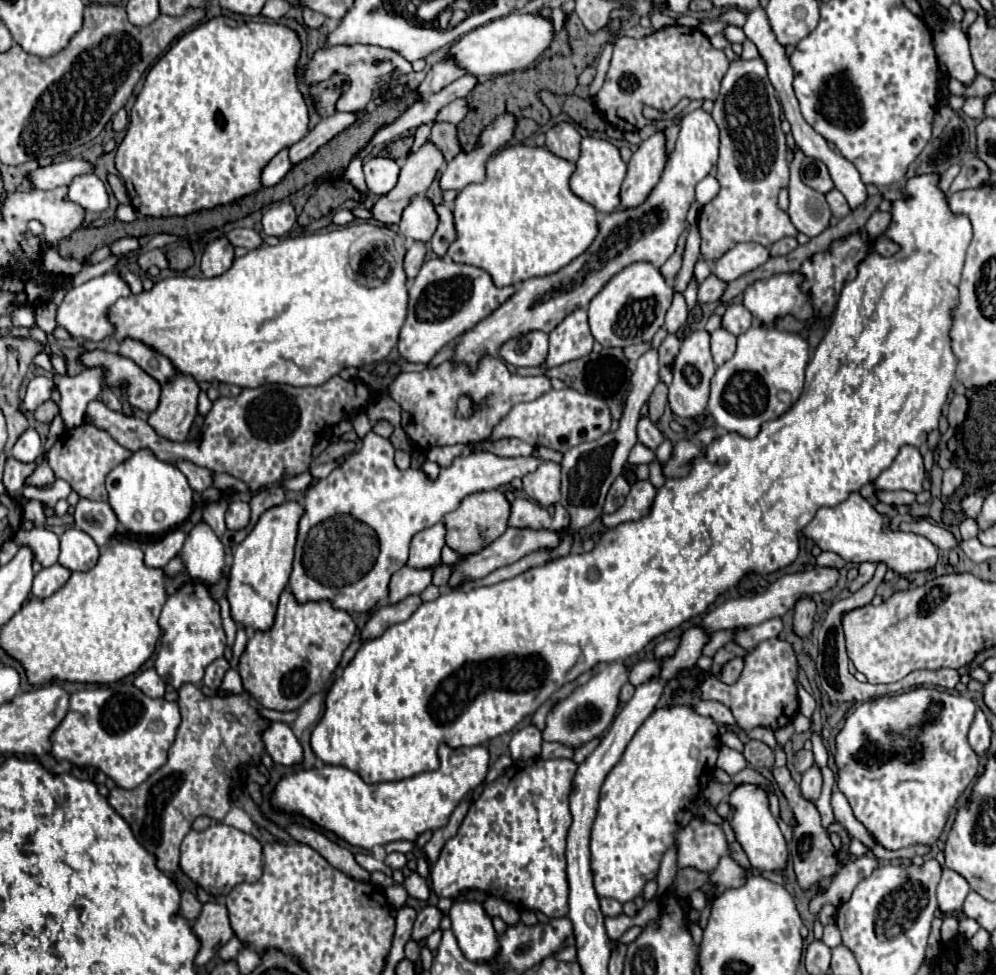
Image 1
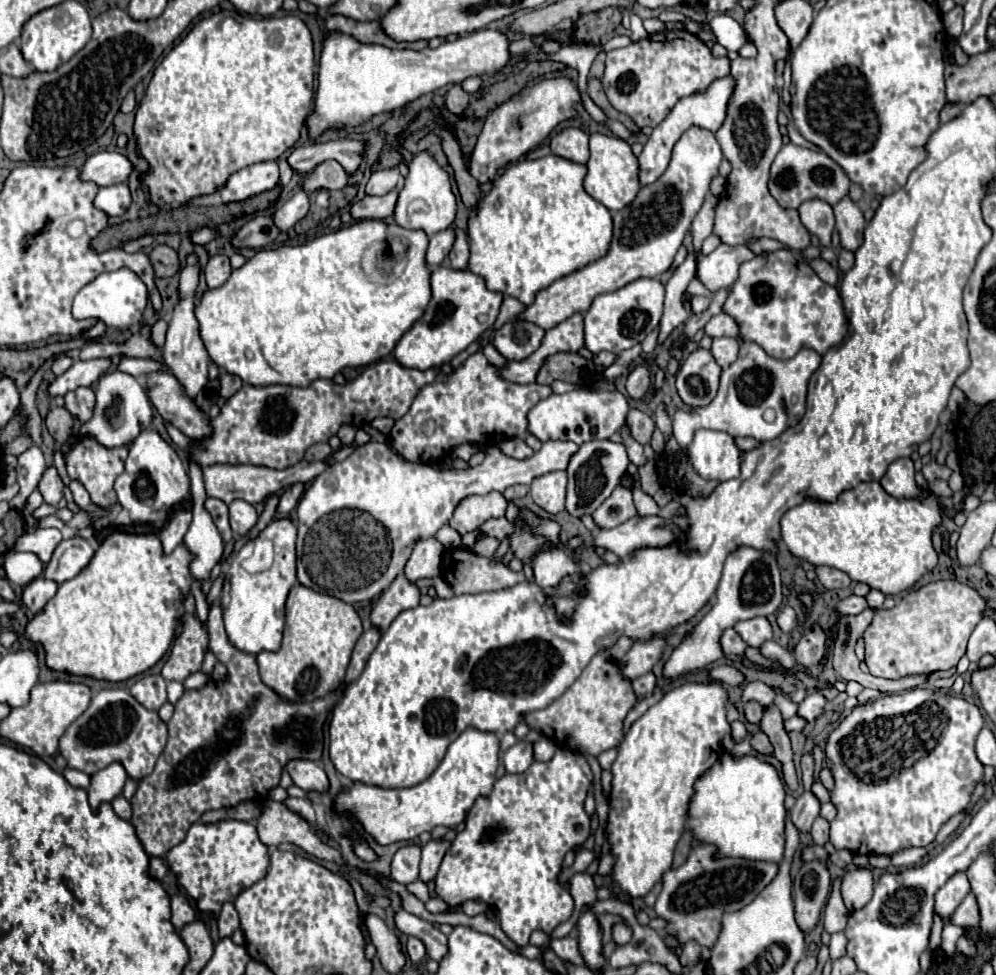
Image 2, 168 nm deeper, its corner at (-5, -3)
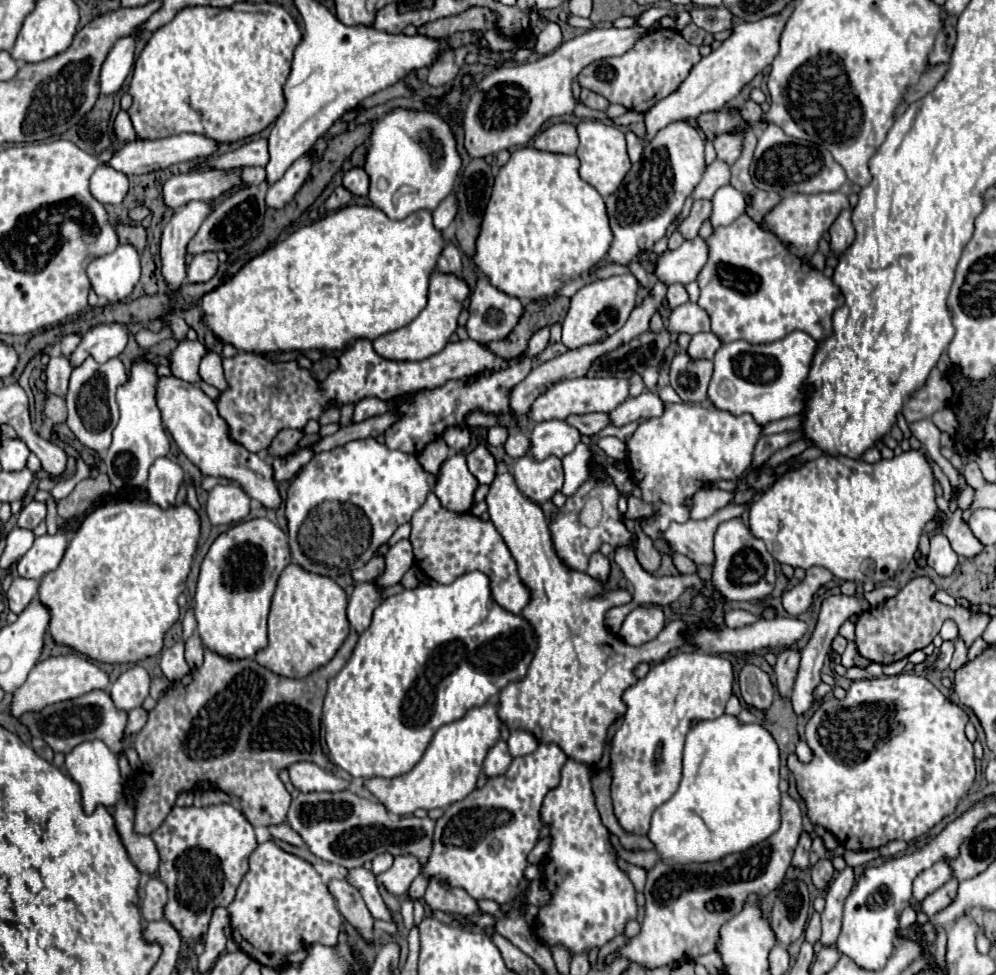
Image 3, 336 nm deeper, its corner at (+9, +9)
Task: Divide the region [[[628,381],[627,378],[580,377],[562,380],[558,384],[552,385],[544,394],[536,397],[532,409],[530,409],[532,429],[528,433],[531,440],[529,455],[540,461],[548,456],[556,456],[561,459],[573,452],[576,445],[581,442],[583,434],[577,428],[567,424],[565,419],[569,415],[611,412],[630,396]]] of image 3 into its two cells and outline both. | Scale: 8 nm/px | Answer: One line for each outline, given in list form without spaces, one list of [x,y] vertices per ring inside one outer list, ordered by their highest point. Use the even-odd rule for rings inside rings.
[[[580,377],[562,380],[536,397],[530,409],[530,422],[535,424],[550,420],[565,421],[569,415],[611,412],[630,396],[628,381],[627,378],[615,377]]]
[[[550,420],[532,424],[528,435],[531,440],[529,455],[540,461],[548,456],[564,458],[581,442],[583,434],[566,421]]]

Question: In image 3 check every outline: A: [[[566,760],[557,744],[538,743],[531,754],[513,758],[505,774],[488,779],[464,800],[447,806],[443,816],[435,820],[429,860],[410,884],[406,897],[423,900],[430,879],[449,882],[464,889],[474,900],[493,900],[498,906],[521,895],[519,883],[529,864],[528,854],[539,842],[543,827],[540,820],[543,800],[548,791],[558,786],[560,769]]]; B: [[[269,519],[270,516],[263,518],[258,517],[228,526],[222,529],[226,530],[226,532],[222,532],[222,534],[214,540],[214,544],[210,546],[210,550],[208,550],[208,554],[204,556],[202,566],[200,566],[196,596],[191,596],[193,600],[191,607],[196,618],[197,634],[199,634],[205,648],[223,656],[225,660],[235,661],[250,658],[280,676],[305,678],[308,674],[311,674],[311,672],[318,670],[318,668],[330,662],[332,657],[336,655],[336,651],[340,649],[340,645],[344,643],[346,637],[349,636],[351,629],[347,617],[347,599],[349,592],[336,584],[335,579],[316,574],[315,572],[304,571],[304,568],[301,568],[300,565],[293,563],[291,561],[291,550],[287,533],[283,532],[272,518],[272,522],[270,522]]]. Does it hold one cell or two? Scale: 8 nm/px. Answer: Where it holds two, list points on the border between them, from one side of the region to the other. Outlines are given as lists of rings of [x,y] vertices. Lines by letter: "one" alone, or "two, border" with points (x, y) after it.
A: one
B: two, border (292, 562), (277, 577), (266, 616), (266, 636), (268, 640), (265, 646), (253, 658)

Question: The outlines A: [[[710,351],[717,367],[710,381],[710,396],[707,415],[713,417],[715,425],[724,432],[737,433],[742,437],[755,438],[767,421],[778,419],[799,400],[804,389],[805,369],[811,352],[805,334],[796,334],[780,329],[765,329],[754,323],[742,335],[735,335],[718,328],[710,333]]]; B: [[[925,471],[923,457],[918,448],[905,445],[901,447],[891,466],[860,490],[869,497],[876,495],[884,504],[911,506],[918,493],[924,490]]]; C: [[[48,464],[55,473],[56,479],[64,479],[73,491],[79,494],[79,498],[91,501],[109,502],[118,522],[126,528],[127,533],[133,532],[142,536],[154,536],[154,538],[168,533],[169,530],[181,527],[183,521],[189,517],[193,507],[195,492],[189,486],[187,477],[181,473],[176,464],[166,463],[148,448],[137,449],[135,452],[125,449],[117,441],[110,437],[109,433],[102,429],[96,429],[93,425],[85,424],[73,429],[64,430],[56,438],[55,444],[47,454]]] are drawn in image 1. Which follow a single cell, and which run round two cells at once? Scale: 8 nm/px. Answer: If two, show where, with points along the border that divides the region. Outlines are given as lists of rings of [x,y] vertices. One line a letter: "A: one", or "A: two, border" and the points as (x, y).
A: two, border (736, 338), (734, 352), (717, 367)
B: two, border (876, 494), (881, 490), (903, 489), (915, 496)
C: two, border (132, 452), (106, 475), (105, 487), (108, 501)

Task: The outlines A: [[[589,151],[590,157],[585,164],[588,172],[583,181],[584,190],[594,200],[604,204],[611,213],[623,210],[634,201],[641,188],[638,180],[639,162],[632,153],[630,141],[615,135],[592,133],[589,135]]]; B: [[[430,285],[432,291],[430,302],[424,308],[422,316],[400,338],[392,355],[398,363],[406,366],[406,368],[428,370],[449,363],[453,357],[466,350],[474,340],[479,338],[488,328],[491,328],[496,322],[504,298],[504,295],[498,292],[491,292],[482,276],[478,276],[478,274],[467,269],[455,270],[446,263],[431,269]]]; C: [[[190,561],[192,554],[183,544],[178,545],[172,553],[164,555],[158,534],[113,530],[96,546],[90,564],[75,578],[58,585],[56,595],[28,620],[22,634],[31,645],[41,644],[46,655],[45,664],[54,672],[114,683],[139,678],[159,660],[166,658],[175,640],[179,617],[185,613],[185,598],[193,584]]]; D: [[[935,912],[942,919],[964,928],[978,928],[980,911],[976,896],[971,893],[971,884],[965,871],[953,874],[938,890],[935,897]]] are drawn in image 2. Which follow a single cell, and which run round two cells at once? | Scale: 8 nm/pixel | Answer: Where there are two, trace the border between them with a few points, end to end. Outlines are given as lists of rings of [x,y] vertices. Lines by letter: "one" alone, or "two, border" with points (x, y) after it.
A: one
B: one
C: one
D: two, border (970, 893), (957, 905), (951, 916), (947, 919)

